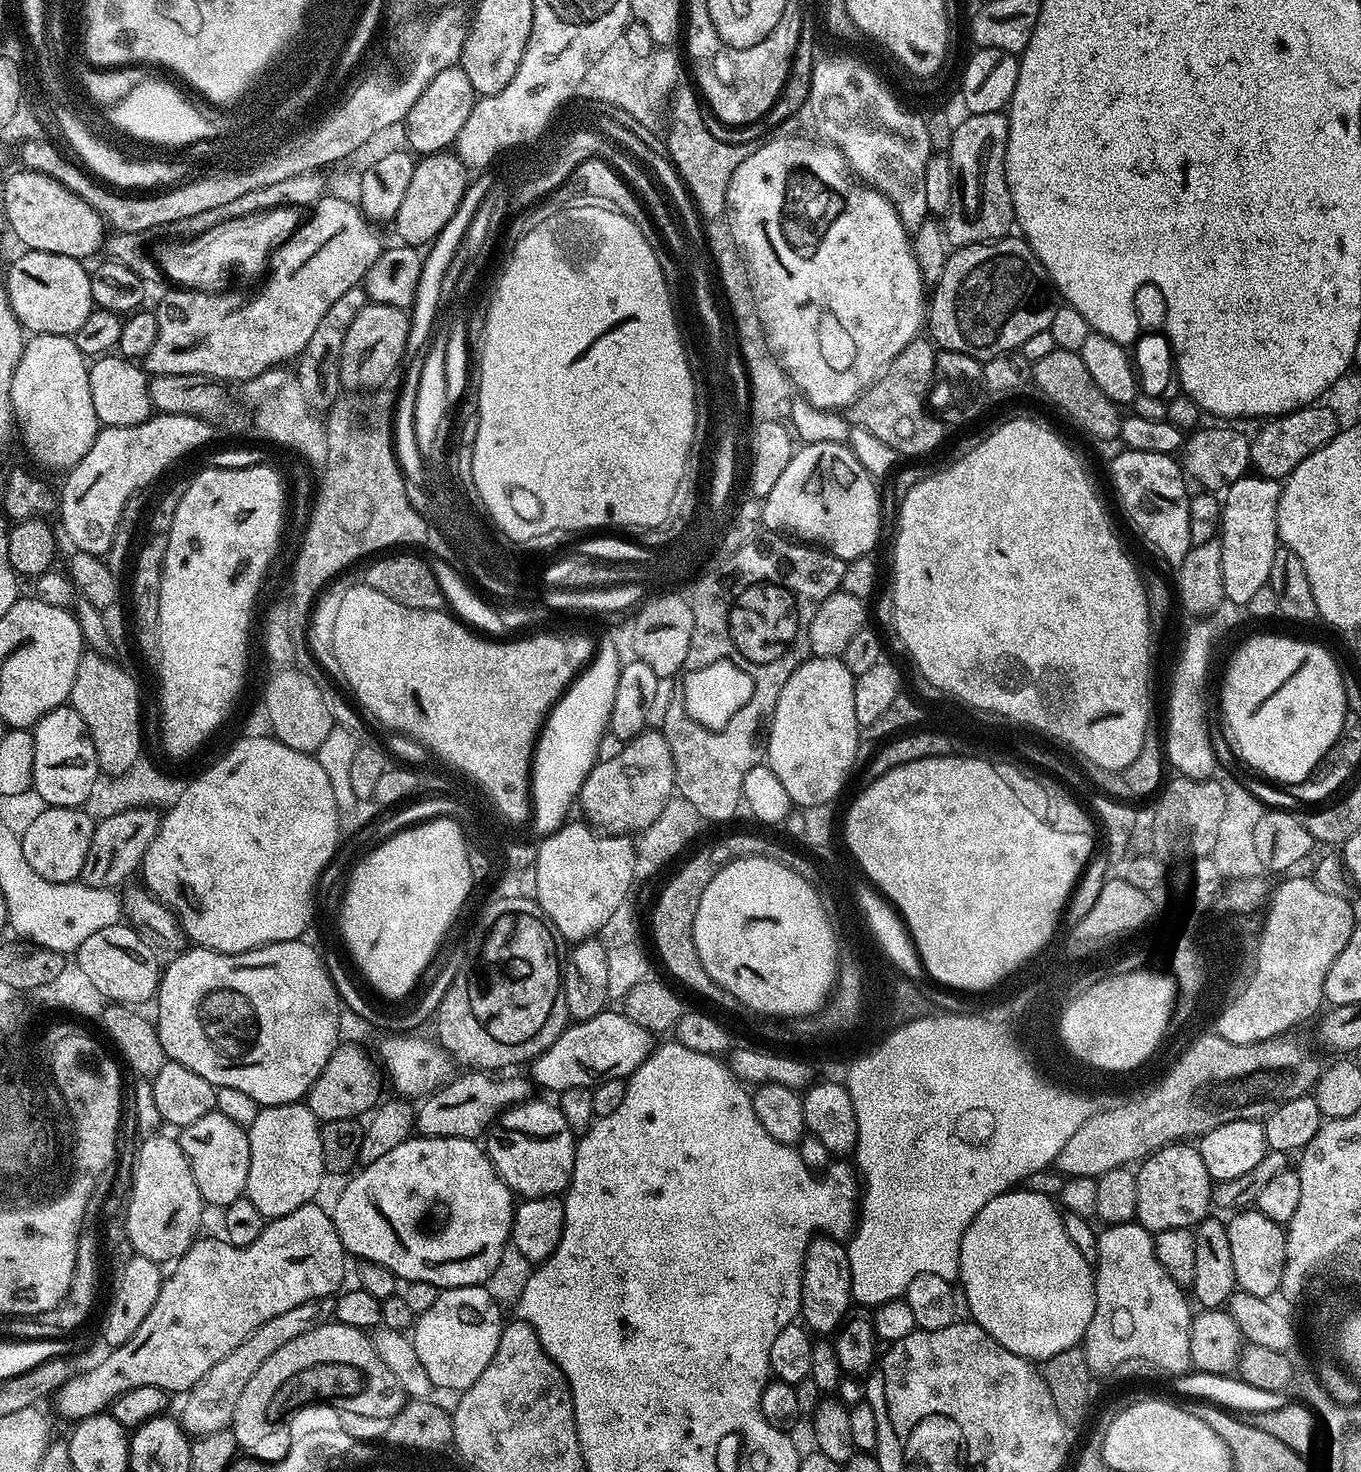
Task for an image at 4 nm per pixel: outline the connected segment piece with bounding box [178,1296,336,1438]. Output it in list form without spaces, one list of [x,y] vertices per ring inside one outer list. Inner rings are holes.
[[[323,1296],[320,1300],[302,1302],[302,1306],[294,1306],[294,1310],[286,1310],[275,1318],[270,1318],[270,1322],[262,1322],[262,1326],[258,1326],[254,1334],[250,1334],[242,1343],[234,1346],[234,1350],[230,1350],[230,1354],[226,1354],[222,1362],[215,1364],[193,1388],[188,1389],[183,1397],[184,1409],[178,1413],[180,1427],[192,1438],[225,1431],[234,1418],[234,1406],[238,1406],[242,1389],[249,1384],[250,1378],[254,1378],[262,1362],[266,1362],[266,1358],[274,1354],[274,1350],[286,1346],[286,1342],[329,1323],[335,1314],[335,1299]]]

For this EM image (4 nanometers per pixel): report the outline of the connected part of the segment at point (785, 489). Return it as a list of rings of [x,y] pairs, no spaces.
[[[805,443],[793,451],[790,466],[782,470],[770,494],[763,497],[763,527],[819,546],[846,562],[857,560],[873,551],[871,548],[880,536],[880,496],[876,484],[847,443]]]

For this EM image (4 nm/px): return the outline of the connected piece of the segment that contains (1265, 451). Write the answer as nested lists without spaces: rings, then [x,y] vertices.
[[[1309,406],[1288,413],[1287,416],[1277,416],[1269,419],[1268,424],[1255,437],[1251,437],[1252,446],[1251,467],[1261,476],[1270,480],[1283,481],[1310,454],[1330,443],[1341,431],[1338,418],[1325,406]]]

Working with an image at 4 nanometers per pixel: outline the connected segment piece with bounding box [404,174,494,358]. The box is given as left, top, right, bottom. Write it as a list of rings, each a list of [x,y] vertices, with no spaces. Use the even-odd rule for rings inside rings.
[[[476,174],[467,181],[465,192],[462,194],[461,201],[458,202],[454,214],[451,215],[450,220],[442,227],[441,232],[427,245],[426,251],[428,253],[426,251],[423,253],[421,277],[418,278],[417,292],[414,294],[408,317],[408,333],[406,334],[406,346],[404,347],[405,357],[411,358],[421,355],[427,349],[428,341],[434,335],[432,327],[436,324],[436,315],[442,311],[442,305],[439,302],[442,278],[445,277],[446,270],[450,268],[451,262],[454,260],[460,244],[464,240],[464,235],[467,233],[467,228],[471,226],[472,219],[475,218],[476,212],[482,206],[488,192],[494,187],[494,181],[484,175],[488,174]]]

